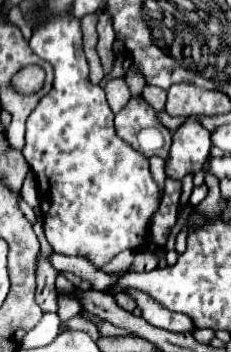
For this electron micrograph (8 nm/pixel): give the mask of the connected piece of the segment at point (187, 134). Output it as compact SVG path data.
M188 117L172 135L170 155L166 159L166 177L182 181L184 175L198 173L210 157L210 147L210 133L196 117Z

